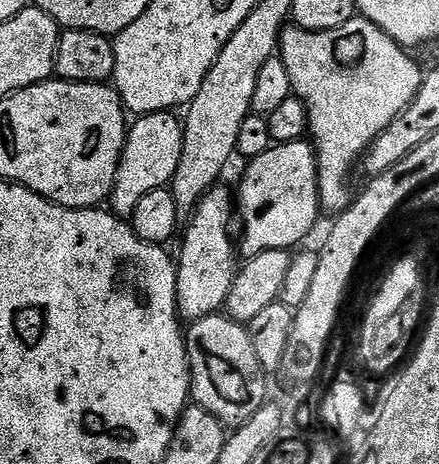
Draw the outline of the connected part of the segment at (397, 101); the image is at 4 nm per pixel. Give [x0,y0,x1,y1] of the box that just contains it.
[279,18,423,214]

